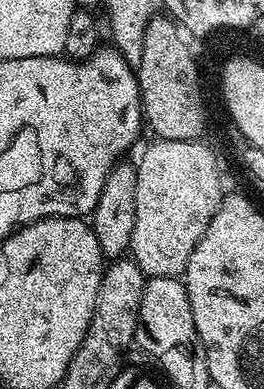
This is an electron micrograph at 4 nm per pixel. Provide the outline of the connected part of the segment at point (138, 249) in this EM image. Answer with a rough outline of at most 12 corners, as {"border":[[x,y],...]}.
{"border":[[202,140],[137,159],[129,253],[147,278],[185,275],[224,197]]}

